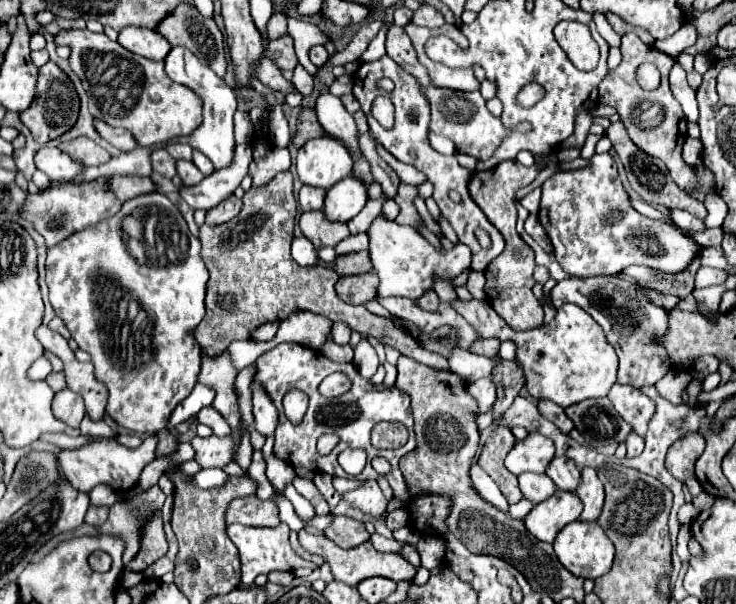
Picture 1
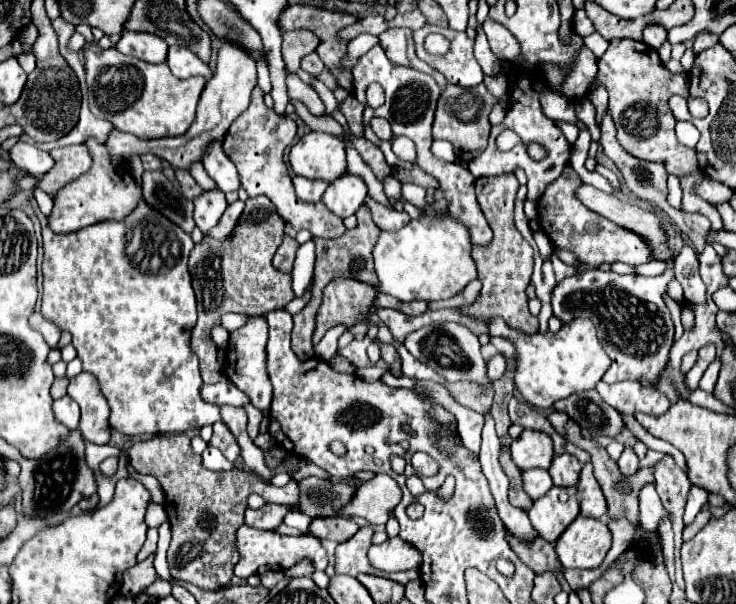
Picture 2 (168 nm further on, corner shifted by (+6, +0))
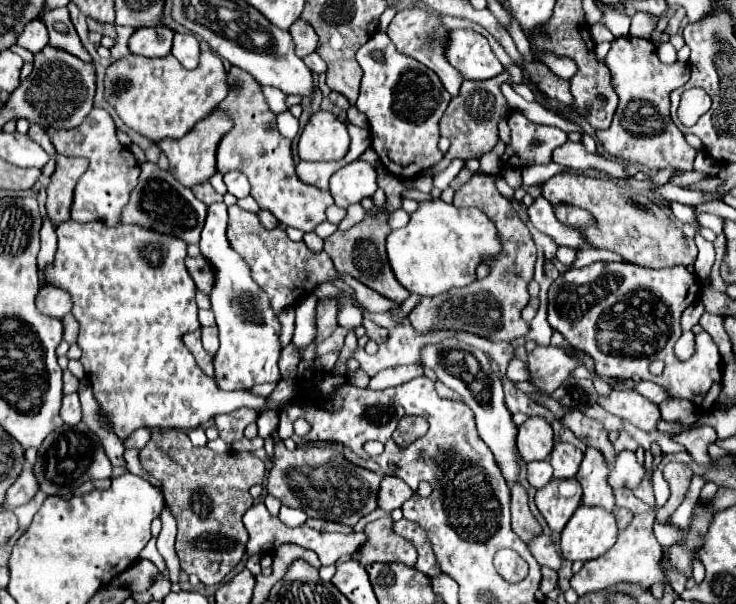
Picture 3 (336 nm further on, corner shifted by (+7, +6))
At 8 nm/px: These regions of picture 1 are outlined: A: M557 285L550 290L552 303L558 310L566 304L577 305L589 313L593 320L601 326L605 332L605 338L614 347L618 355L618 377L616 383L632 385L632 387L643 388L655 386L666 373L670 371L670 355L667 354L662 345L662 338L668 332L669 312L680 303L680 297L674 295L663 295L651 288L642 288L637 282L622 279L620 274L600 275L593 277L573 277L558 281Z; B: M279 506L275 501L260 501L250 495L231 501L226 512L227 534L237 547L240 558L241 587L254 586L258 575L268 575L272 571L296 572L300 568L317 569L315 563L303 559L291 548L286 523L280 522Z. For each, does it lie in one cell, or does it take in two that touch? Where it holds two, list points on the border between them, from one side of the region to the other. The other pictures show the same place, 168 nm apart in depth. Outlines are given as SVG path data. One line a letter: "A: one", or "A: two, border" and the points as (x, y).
A: two, border (643, 288), (642, 290), (653, 302), (667, 310)
B: two, border (280, 523), (271, 527), (249, 526), (238, 522), (228, 525)

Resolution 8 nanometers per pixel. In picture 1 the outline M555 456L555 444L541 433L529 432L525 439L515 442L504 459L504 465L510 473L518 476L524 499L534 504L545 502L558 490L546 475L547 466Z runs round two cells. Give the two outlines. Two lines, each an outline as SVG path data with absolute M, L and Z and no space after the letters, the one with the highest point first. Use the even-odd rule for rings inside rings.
M529 432L525 439L515 442L504 459L504 465L515 476L526 472L546 473L547 466L555 456L555 444L549 437Z
M523 473L518 476L518 485L524 499L532 501L534 504L545 502L558 490L546 473Z

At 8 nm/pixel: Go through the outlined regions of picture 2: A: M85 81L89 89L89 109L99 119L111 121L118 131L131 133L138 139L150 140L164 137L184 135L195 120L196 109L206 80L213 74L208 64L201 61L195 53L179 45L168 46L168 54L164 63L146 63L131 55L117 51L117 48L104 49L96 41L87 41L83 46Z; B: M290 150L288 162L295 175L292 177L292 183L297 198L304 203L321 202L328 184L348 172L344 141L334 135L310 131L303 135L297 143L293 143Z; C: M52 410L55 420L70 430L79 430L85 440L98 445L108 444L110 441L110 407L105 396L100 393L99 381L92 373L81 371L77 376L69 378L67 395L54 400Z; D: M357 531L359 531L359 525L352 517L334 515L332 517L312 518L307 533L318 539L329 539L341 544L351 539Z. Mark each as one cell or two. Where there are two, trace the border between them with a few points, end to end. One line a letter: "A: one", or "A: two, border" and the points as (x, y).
A: two, border (166, 62), (170, 72), (178, 78), (184, 79), (199, 75), (206, 79)
B: two, border (295, 176), (323, 180), (327, 184)
C: two, border (66, 395), (70, 396), (78, 405), (79, 429)
D: one

